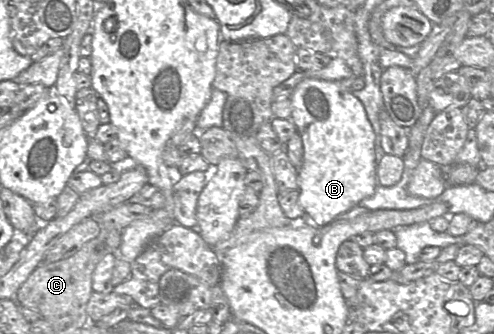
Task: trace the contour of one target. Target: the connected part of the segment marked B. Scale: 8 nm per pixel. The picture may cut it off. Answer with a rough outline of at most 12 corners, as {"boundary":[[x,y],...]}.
{"boundary":[[340,82],[290,99],[299,205],[326,226],[375,193],[376,134]]}

